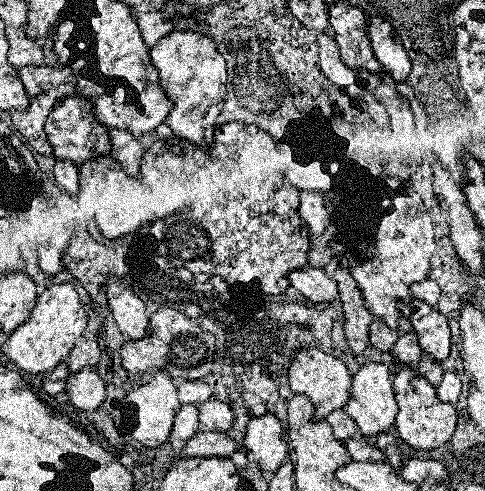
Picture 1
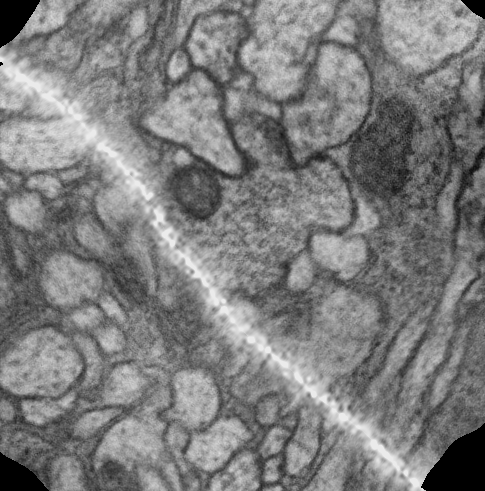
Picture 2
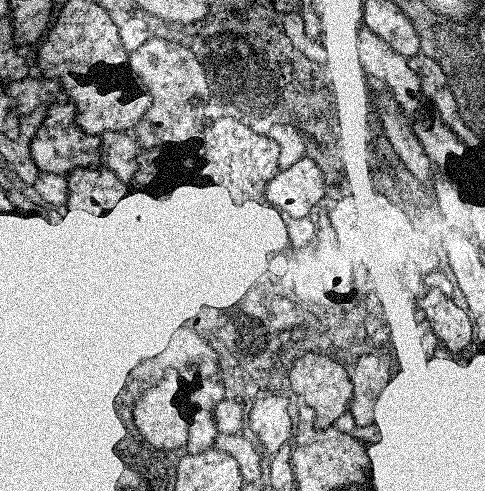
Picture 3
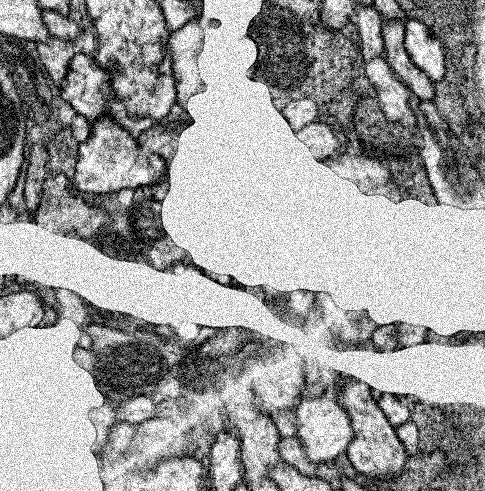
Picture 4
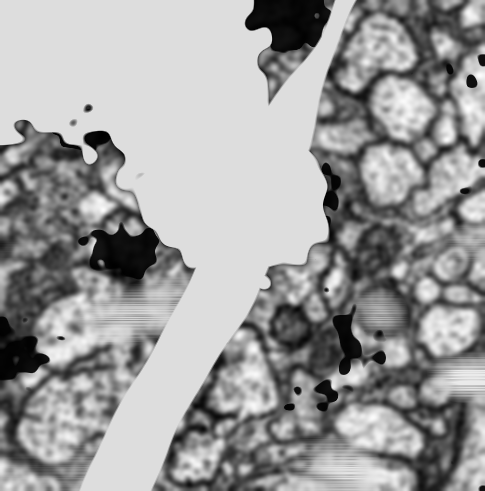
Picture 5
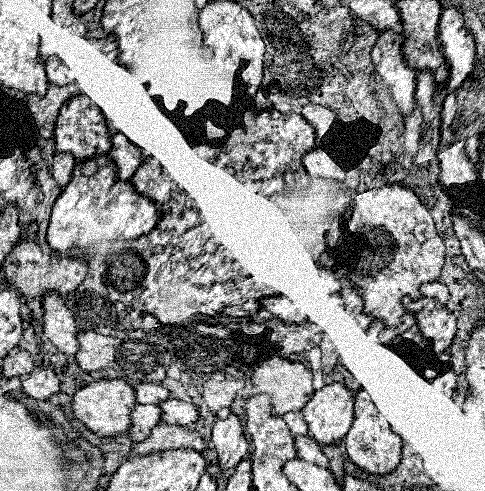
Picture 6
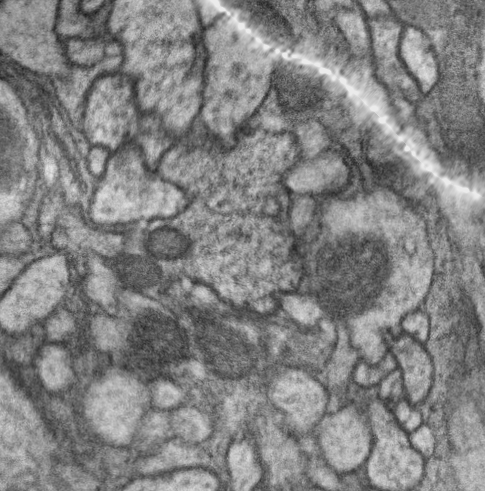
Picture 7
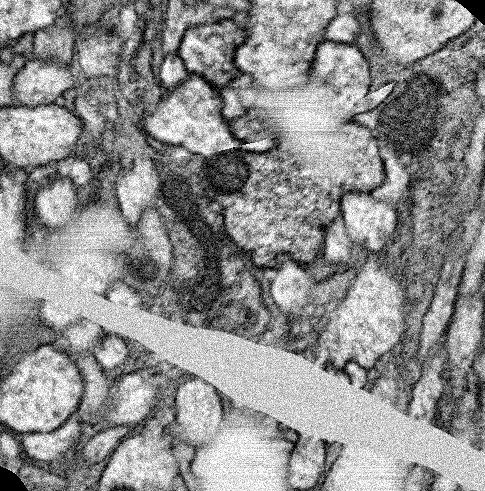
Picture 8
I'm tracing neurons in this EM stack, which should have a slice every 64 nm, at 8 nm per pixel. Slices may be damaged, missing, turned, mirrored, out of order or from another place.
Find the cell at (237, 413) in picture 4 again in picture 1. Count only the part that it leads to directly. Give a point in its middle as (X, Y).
(319, 455)

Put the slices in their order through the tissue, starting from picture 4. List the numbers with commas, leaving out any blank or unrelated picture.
4, 5, 7, 6, 1, 2, 8, 3

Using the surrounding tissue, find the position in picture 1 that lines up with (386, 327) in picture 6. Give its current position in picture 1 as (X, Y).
(384, 329)

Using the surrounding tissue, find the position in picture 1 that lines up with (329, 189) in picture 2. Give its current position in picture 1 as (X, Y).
(247, 144)

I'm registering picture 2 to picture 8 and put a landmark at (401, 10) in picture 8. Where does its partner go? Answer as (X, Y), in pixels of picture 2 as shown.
(405, 21)

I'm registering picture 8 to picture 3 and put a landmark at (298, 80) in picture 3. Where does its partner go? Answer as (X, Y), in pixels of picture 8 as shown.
(448, 155)

